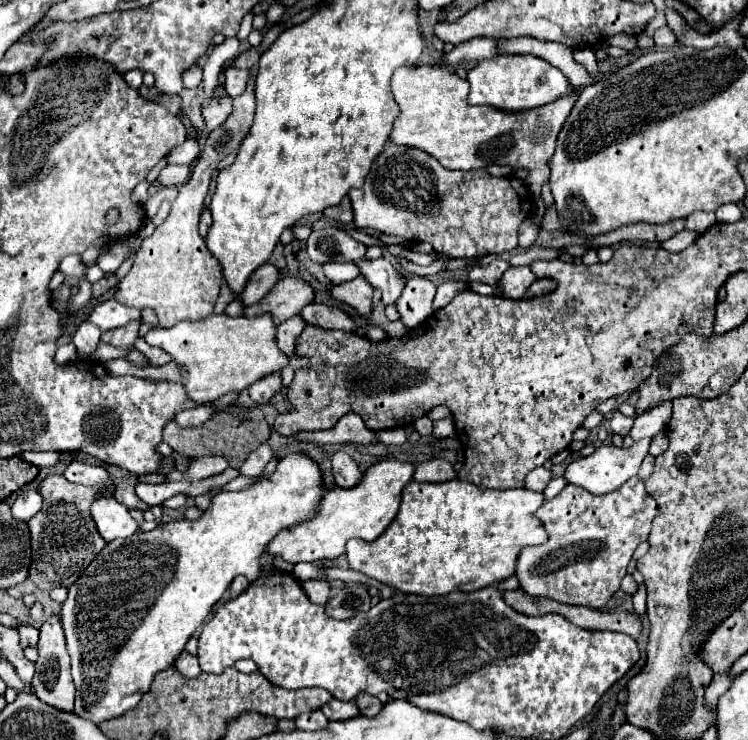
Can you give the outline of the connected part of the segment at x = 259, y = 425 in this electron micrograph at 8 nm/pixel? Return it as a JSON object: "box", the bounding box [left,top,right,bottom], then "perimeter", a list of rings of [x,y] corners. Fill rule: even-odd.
{"box":[164,409,270,467],"perimeter":[[[238,409],[236,413],[216,413],[212,415],[204,425],[196,429],[182,429],[174,421],[170,421],[164,427],[164,443],[168,443],[172,449],[176,449],[180,455],[186,455],[190,459],[206,457],[206,455],[222,455],[228,459],[230,467],[242,467],[242,463],[248,459],[252,451],[256,451],[270,435],[270,425],[262,419],[262,411],[254,409]]]}

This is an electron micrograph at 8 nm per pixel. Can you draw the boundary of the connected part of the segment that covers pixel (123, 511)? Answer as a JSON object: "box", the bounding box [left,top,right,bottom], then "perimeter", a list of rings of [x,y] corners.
{"box":[90,499,138,541],"perimeter":[[[96,499],[90,507],[90,513],[96,521],[98,533],[106,541],[112,541],[118,537],[130,537],[138,531],[138,525],[130,517],[128,507],[124,507],[116,499]]]}

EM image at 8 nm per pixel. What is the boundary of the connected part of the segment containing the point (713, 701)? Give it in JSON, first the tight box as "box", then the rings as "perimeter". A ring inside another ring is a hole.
{"box":[706,677,732,715],"perimeter":[[[714,677],[716,681],[712,681],[710,685],[708,685],[708,689],[706,689],[706,705],[708,705],[708,709],[712,709],[712,713],[716,715],[718,711],[716,711],[716,705],[718,705],[718,699],[728,691],[728,687],[730,687],[730,683],[732,681],[728,681],[726,677]]]}

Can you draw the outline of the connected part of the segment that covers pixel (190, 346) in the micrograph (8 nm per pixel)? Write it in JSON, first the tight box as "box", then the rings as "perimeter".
{"box":[146,313,308,403],"perimeter":[[[226,313],[222,315],[208,315],[202,321],[182,321],[170,329],[154,329],[146,333],[146,341],[154,347],[164,349],[168,355],[172,355],[180,365],[188,369],[188,373],[182,377],[182,385],[186,387],[186,393],[196,403],[212,403],[226,393],[242,391],[250,387],[260,377],[266,377],[270,373],[280,373],[284,367],[290,369],[302,369],[308,365],[306,357],[292,355],[286,357],[276,343],[276,323],[272,321],[272,315],[260,315],[260,317],[230,317]]]}

